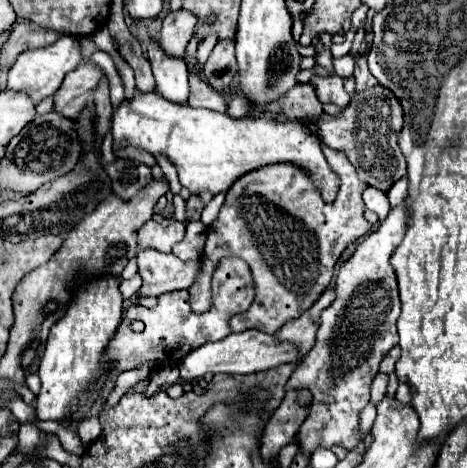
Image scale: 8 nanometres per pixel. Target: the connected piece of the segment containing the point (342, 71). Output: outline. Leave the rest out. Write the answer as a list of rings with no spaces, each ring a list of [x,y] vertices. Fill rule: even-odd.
[[[346,54],[346,56],[342,56],[342,58],[332,58],[332,64],[334,64],[338,76],[342,76],[342,78],[352,76],[352,70],[354,70],[354,58],[352,58],[350,54]]]

